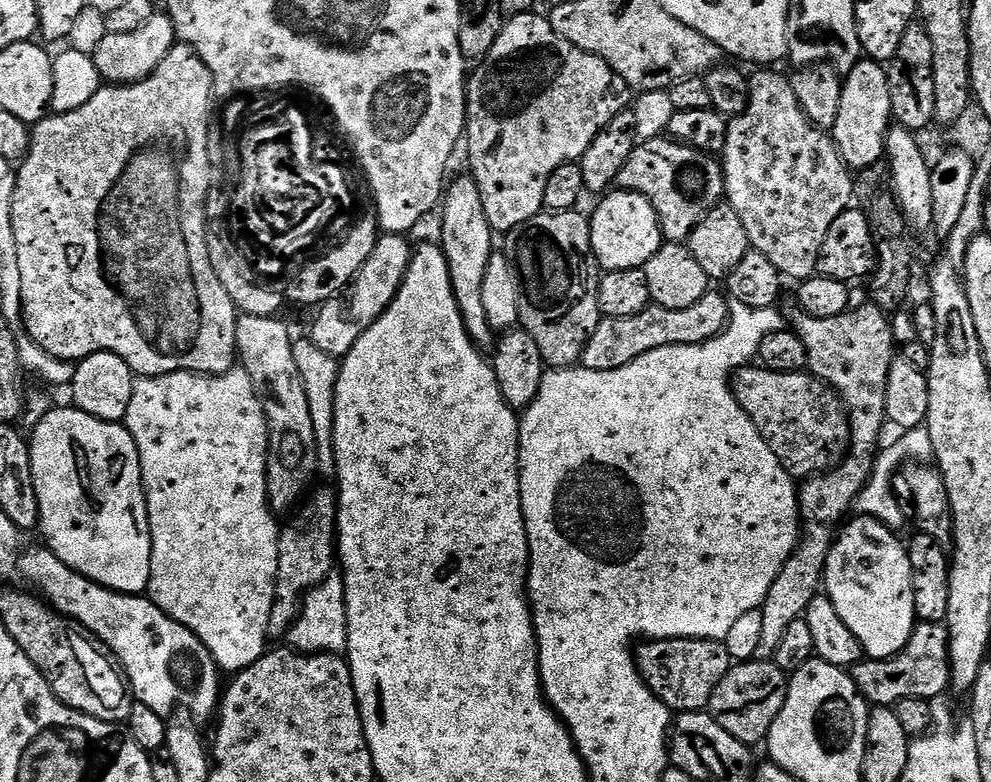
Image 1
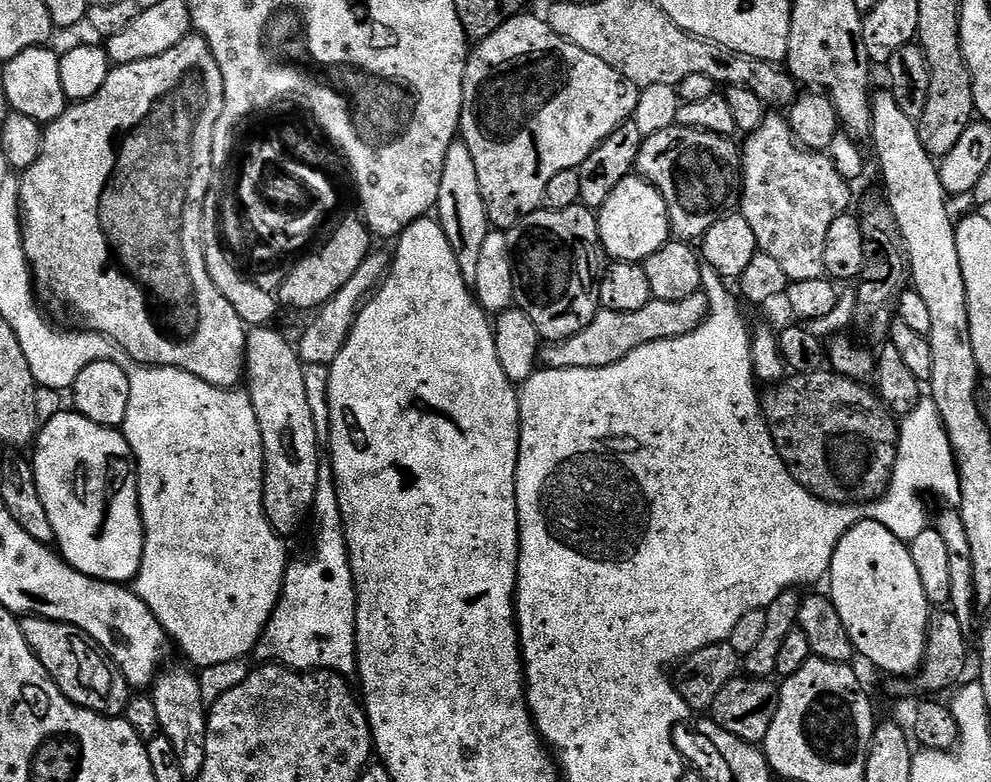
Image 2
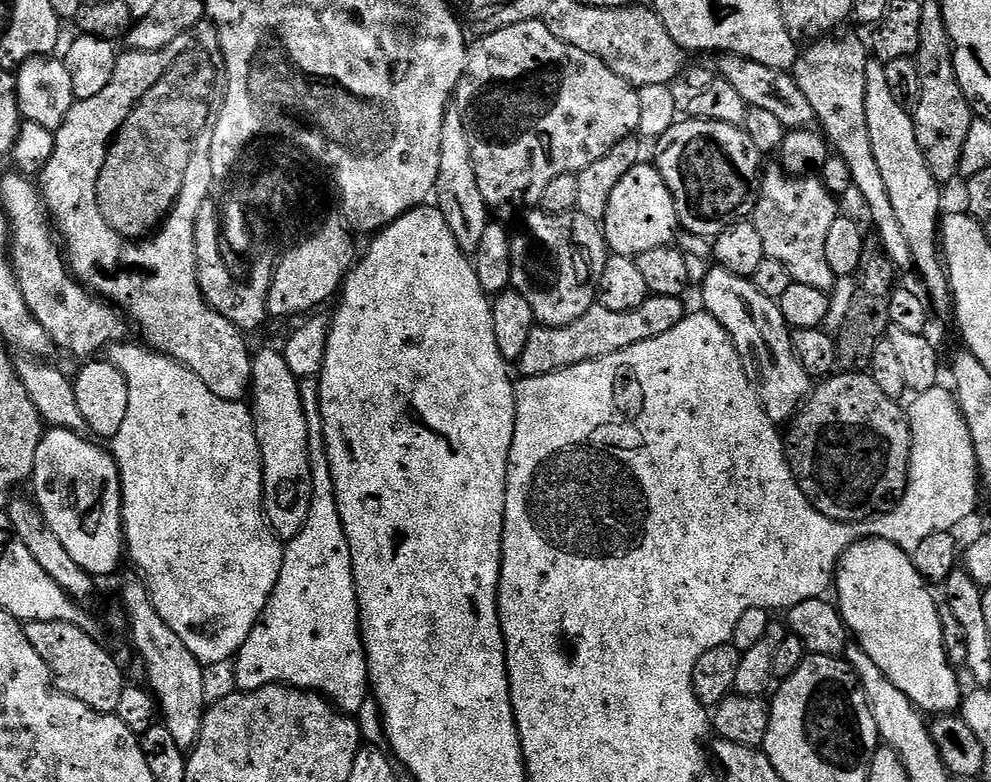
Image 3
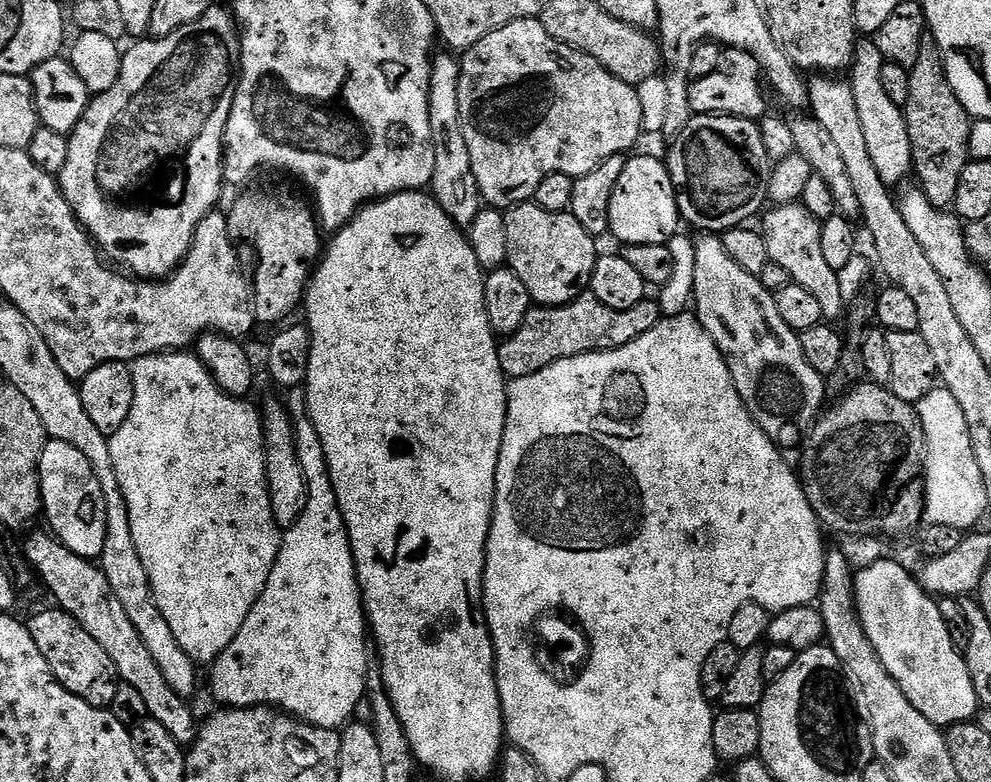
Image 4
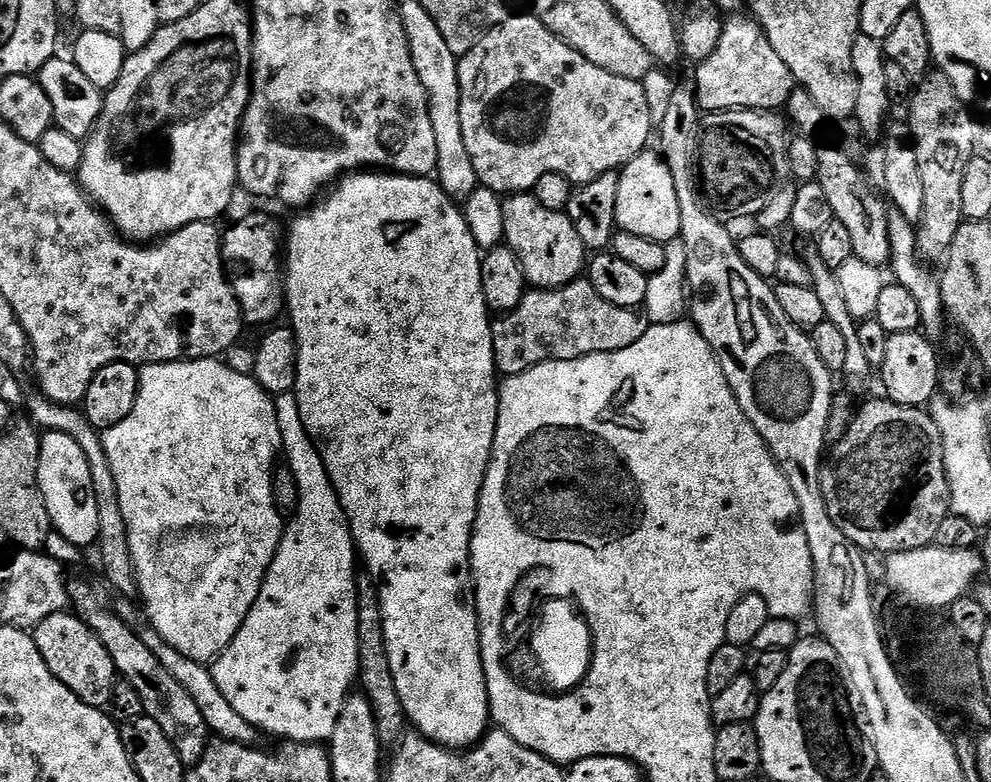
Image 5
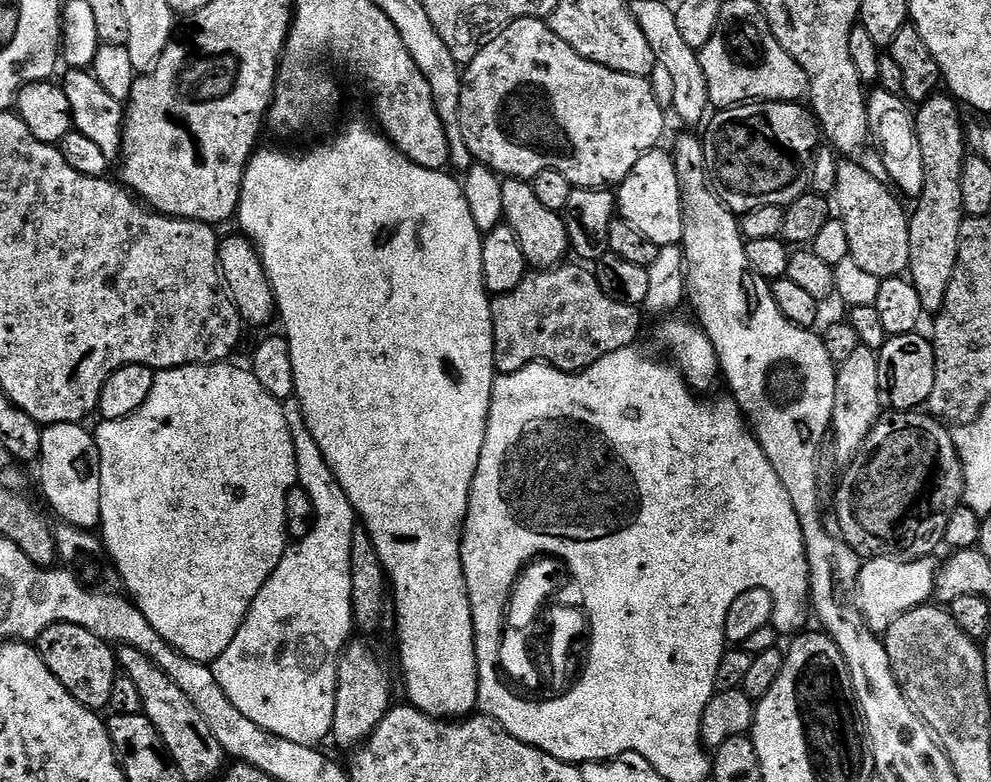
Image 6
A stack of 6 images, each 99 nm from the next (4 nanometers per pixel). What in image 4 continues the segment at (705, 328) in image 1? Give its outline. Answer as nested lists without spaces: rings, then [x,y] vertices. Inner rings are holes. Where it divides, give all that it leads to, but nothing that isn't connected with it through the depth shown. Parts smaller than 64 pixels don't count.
[[[591,294],[579,296],[560,308],[533,306],[520,329],[499,345],[500,365],[508,380],[526,378],[538,374],[538,370],[546,370],[546,366],[554,362],[562,362],[562,358],[626,346],[634,342],[634,338],[642,338],[642,334],[661,319],[660,305],[652,298],[638,302],[638,306],[630,310],[614,310],[598,302],[598,298]]]

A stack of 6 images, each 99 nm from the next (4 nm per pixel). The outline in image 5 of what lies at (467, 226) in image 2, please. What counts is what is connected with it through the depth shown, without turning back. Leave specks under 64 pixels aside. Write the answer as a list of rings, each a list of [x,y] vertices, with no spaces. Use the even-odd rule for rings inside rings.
[[[418,2],[399,5],[398,15],[404,22],[404,32],[408,36],[408,49],[412,55],[411,71],[419,87],[428,94],[428,117],[430,126],[434,126],[434,142],[438,142],[438,162],[434,173],[440,189],[451,200],[463,202],[474,194],[478,187],[476,171],[466,154],[466,142],[462,142],[462,124],[460,122],[460,65],[458,57],[446,46],[442,30],[426,14]]]

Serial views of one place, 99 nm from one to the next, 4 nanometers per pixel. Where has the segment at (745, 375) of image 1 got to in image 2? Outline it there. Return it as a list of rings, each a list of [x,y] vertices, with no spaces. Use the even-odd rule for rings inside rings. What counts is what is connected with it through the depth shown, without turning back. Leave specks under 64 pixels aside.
[[[821,370],[818,372],[806,372],[803,374],[792,374],[779,381],[775,386],[767,389],[762,396],[762,407],[764,410],[764,420],[768,424],[768,429],[772,435],[774,446],[786,466],[790,470],[792,477],[802,485],[802,487],[820,500],[825,500],[828,504],[867,504],[868,501],[876,499],[888,486],[888,477],[892,474],[892,463],[896,461],[896,441],[898,439],[898,424],[891,415],[886,414],[886,409],[880,403],[879,395],[871,387],[863,383],[851,380],[845,376],[840,376],[831,370]]]

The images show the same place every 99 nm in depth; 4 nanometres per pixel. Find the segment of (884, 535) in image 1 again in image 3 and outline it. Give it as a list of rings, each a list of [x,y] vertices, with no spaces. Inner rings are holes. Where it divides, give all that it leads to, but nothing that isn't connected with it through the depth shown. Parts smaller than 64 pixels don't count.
[[[860,540],[847,548],[834,577],[834,593],[840,616],[858,647],[870,654],[874,666],[878,666],[878,670],[882,670],[886,678],[894,682],[894,686],[898,686],[898,690],[902,690],[902,694],[906,694],[906,698],[910,698],[921,713],[952,714],[961,707],[962,691],[956,681],[957,669],[948,662],[940,608],[931,591],[933,589],[918,574],[911,555],[894,546],[894,542],[885,540]]]

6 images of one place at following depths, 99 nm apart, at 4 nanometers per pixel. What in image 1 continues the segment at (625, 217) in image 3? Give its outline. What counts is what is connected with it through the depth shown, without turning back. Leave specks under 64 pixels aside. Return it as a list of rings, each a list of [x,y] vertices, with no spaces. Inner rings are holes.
[[[623,190],[609,191],[601,200],[604,201],[590,212],[592,249],[596,261],[604,272],[643,268],[650,258],[654,258],[654,254],[658,254],[661,244],[665,243],[654,206],[650,206],[642,194]]]

